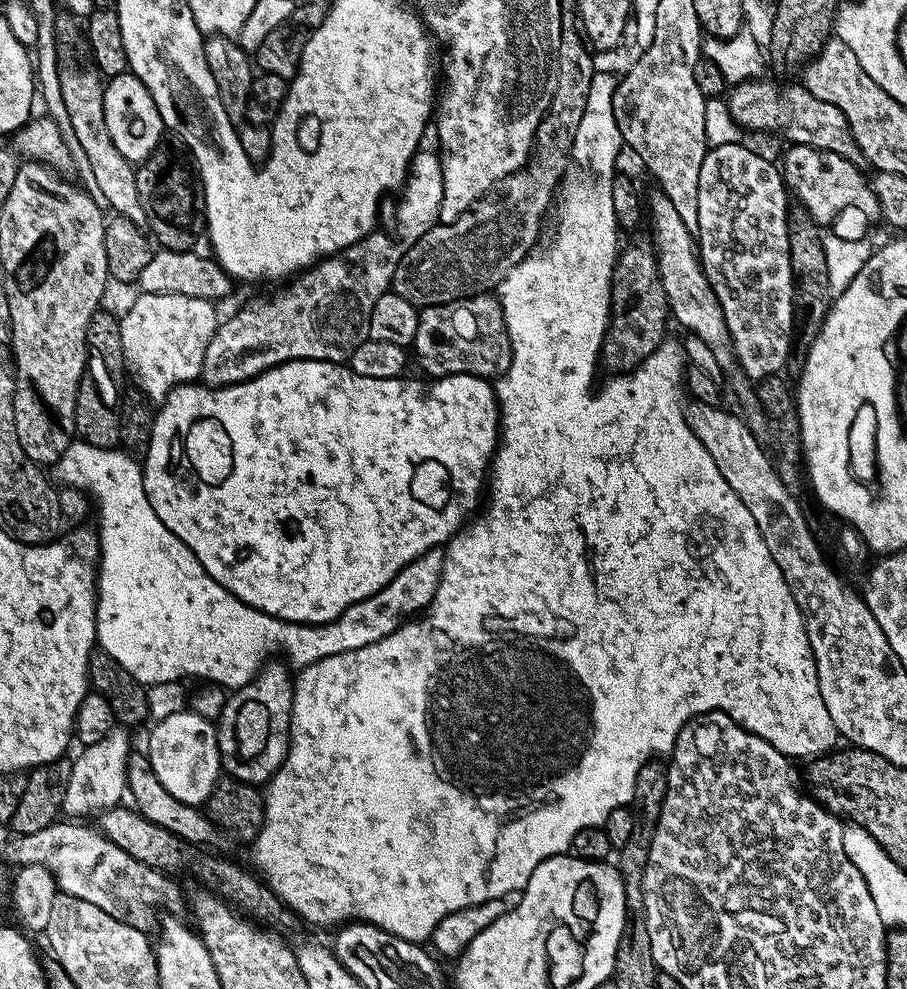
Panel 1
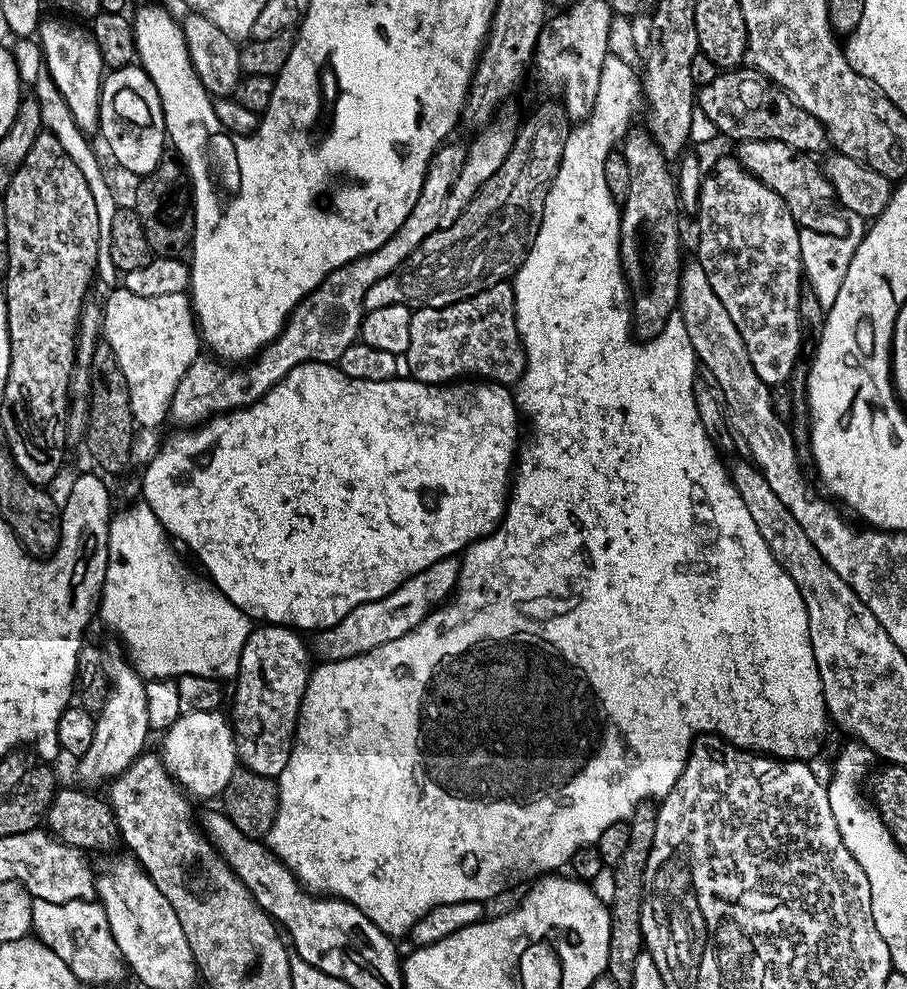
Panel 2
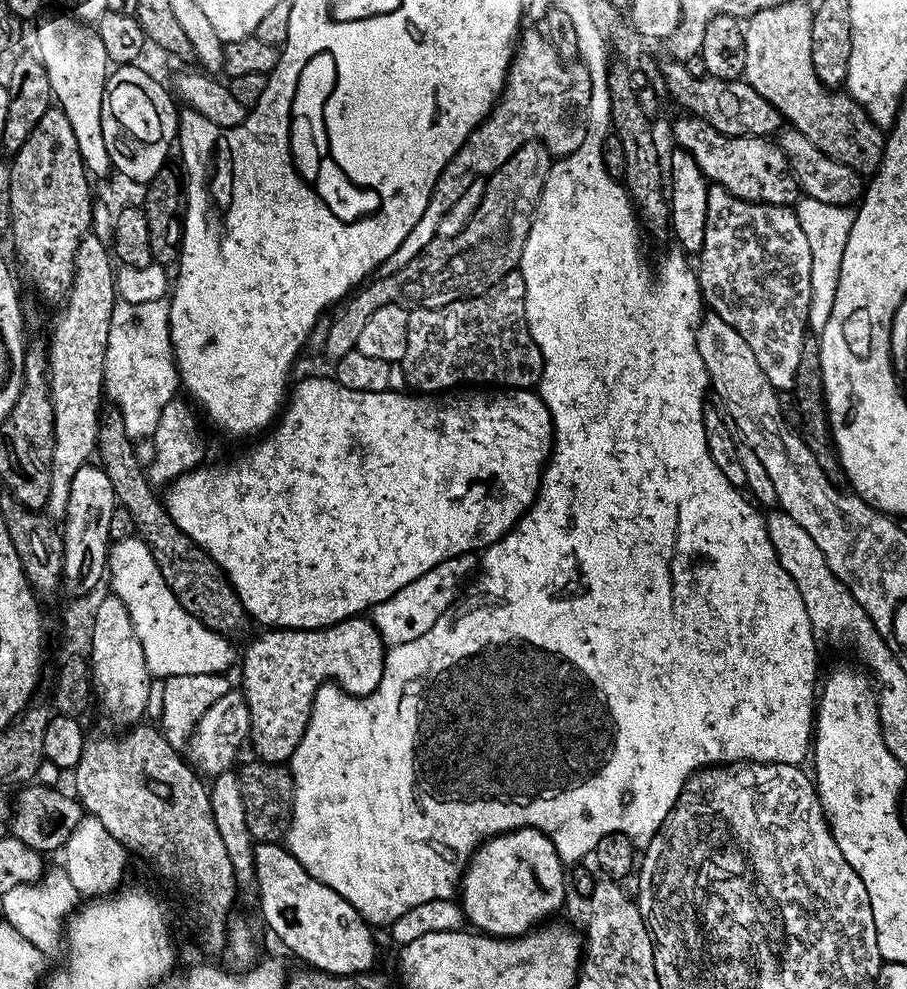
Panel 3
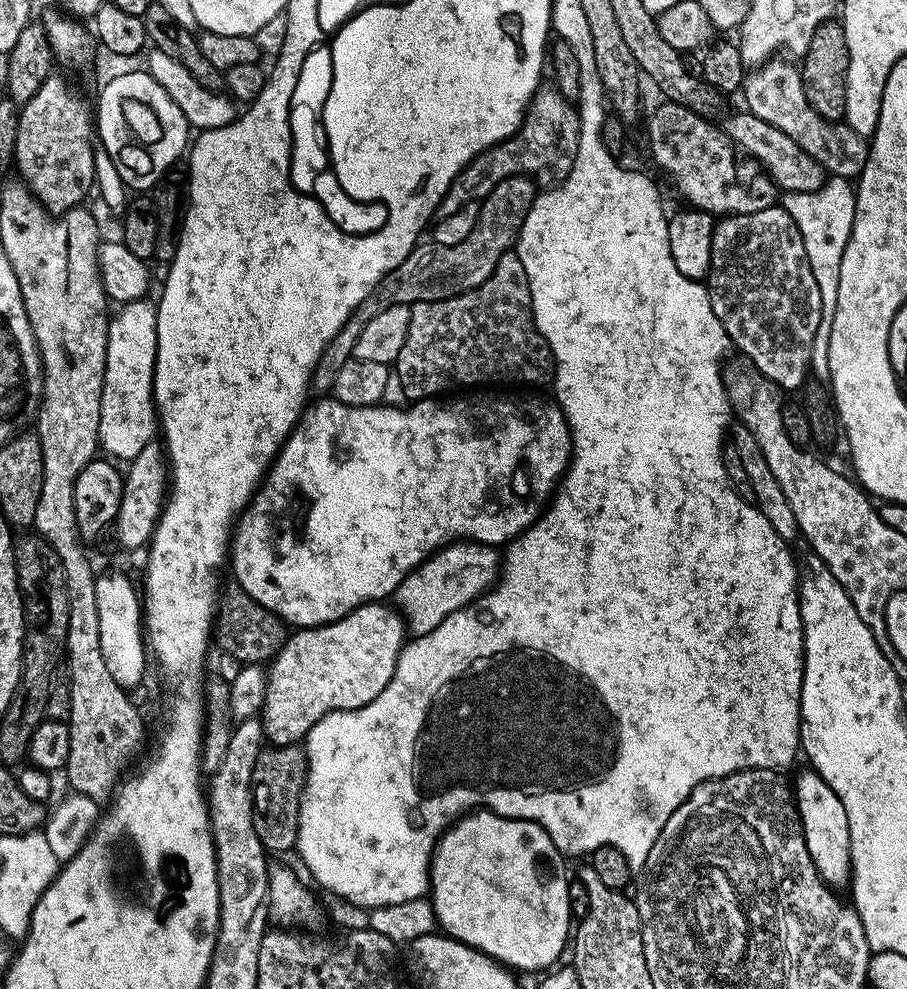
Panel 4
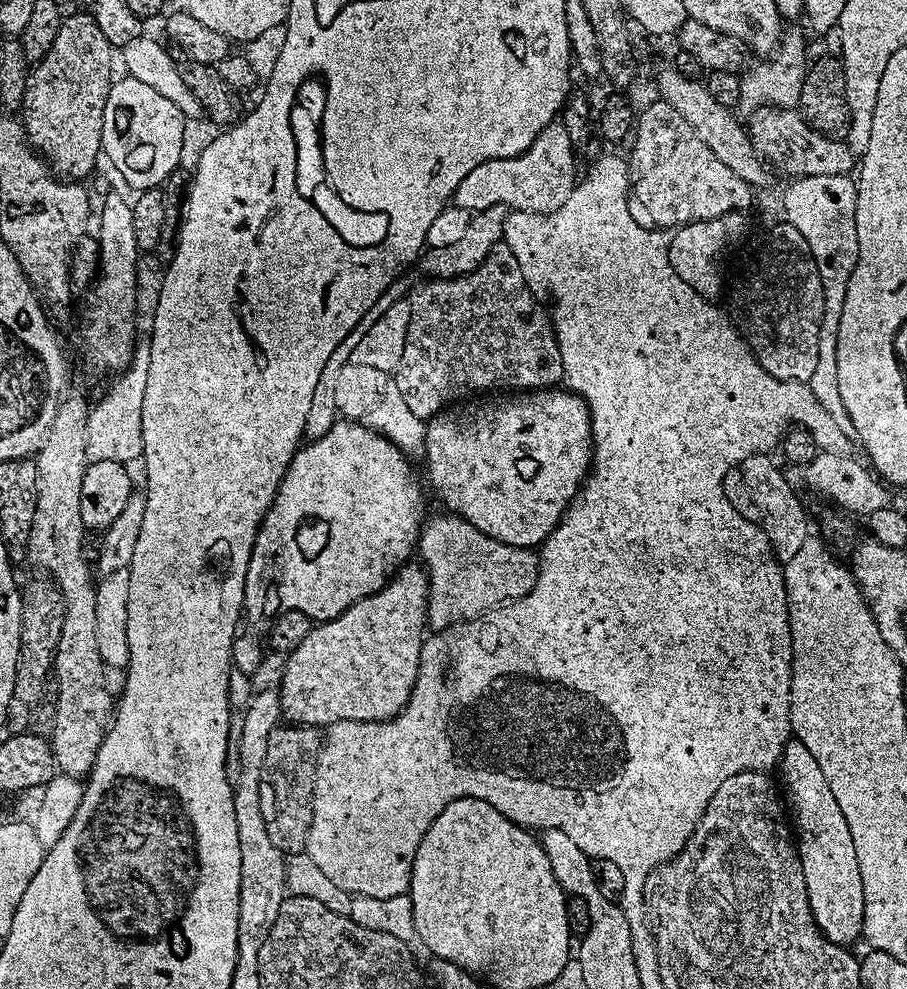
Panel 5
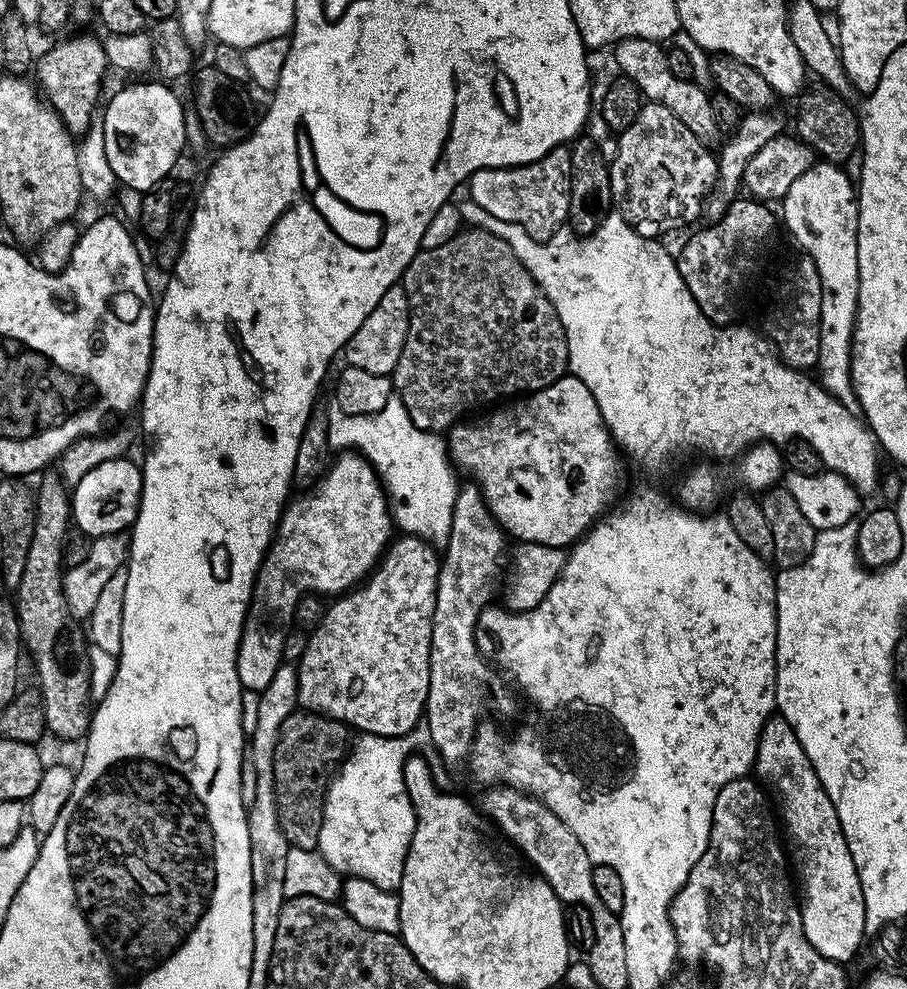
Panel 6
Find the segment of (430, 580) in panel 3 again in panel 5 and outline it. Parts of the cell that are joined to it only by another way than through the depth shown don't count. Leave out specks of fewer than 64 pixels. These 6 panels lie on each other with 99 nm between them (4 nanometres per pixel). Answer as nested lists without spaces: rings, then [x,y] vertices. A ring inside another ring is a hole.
[[[429,515],[425,519],[418,541],[418,556],[421,556],[419,559],[422,561],[422,567],[428,574],[427,627],[436,634],[443,633],[461,622],[474,620],[483,612],[498,608],[501,604],[520,600],[536,585],[536,579],[540,576],[540,558],[533,549],[515,548],[506,542],[498,542],[470,526],[468,520],[462,519],[461,516],[443,515]]]

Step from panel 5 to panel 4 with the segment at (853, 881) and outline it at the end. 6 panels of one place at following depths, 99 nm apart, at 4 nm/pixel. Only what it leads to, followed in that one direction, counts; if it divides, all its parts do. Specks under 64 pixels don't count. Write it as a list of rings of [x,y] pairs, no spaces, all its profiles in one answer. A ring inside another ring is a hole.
[[[805,770],[794,780],[794,803],[800,812],[800,825],[804,831],[806,850],[810,850],[810,858],[824,879],[824,883],[833,890],[847,885],[852,879],[850,826],[847,822],[845,807],[838,794],[820,775],[811,770]]]

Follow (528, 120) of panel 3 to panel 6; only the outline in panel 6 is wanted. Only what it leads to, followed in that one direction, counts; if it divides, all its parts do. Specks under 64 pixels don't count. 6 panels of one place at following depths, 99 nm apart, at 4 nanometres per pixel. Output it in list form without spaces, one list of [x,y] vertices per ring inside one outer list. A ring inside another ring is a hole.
[[[567,147],[550,150],[533,164],[520,168],[483,168],[468,177],[466,189],[471,203],[482,206],[486,214],[514,222],[538,241],[548,240],[567,221],[570,206],[571,154]]]

